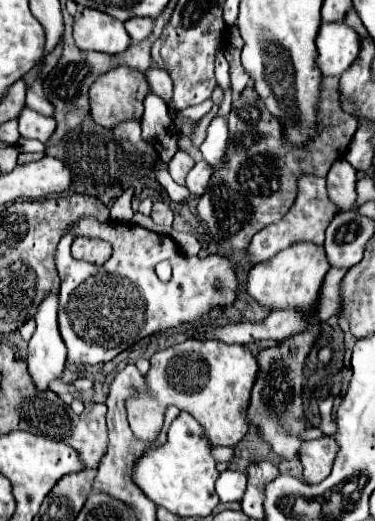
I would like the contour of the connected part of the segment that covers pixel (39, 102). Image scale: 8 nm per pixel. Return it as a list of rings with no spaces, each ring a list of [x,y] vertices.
[[[41,63],[23,77],[23,79],[27,79],[27,81],[31,81],[31,85],[29,85],[29,89],[27,89],[27,107],[43,113],[45,117],[51,117],[51,115],[53,115],[53,105],[47,101],[47,97],[45,97],[45,93],[43,93],[43,87],[41,87],[41,81],[35,79],[35,77],[39,77],[37,71],[41,71]]]

